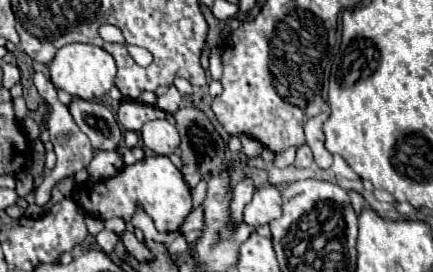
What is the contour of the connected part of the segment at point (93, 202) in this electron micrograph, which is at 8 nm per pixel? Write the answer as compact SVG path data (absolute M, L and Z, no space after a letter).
M147 155L143 161L139 161L135 165L123 167L115 177L97 183L97 197L95 197L93 187L95 185L91 185L91 183L79 185L77 203L89 215L93 215L93 217L97 217L101 221L105 221L109 217L121 217L125 221L131 221L131 217L135 213L135 205L141 203L143 209L155 221L155 227L159 231L163 231L163 233L171 233L171 231L179 231L181 223L185 221L185 217L193 209L189 185L185 183L181 171L171 163L169 157Z

